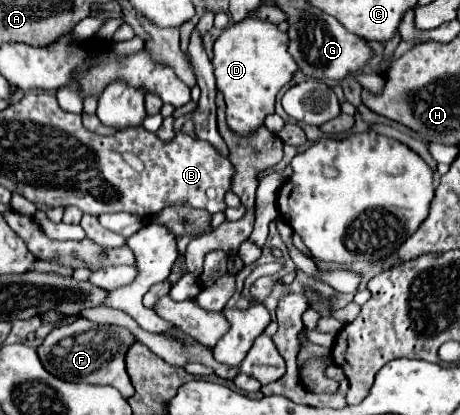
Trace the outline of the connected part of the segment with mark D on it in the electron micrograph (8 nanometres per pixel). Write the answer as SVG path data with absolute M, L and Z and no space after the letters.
M244 19L224 29L214 43L214 75L218 91L226 101L226 123L230 131L248 137L264 125L264 119L274 113L274 99L282 85L286 85L296 63L288 55L288 35L278 31L276 25L260 19Z

